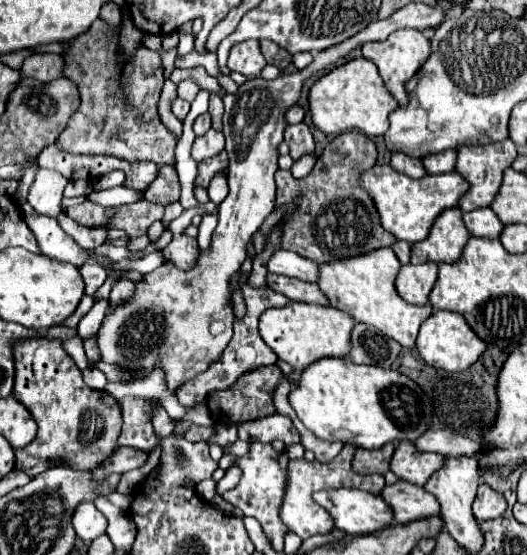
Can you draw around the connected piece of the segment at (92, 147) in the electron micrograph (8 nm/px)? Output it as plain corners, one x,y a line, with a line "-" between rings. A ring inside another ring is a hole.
97,19
89,31
69,41
69,49
63,53
63,75
77,85
81,105
71,115
69,125
59,135
57,143
61,149
73,153
109,153
127,161
153,161
157,165
173,163
177,141
157,113
163,87
161,57
145,45
137,45
135,53
127,55
119,39
119,25

